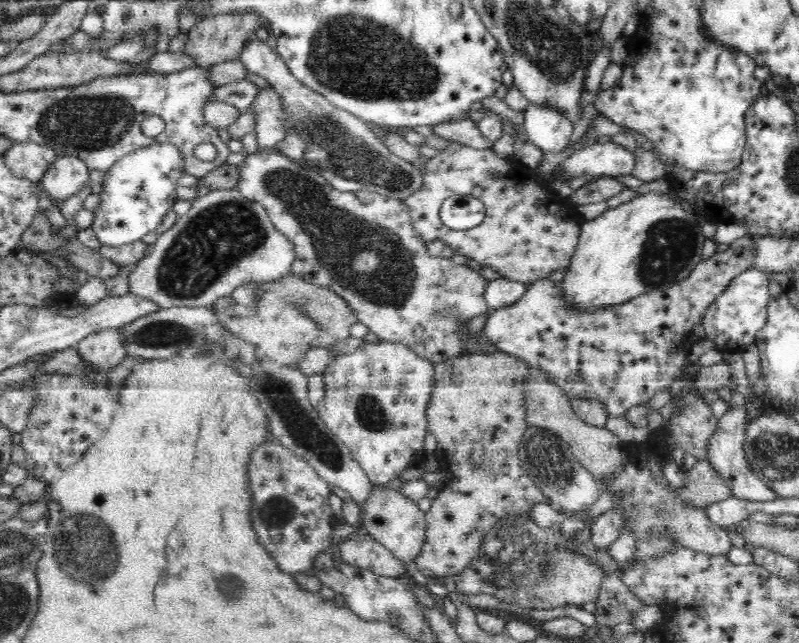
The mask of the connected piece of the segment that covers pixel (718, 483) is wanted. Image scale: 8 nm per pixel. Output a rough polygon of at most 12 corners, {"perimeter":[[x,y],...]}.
{"perimeter":[[697,460],[684,485],[672,486],[686,504],[705,509],[732,496],[727,481]]}

